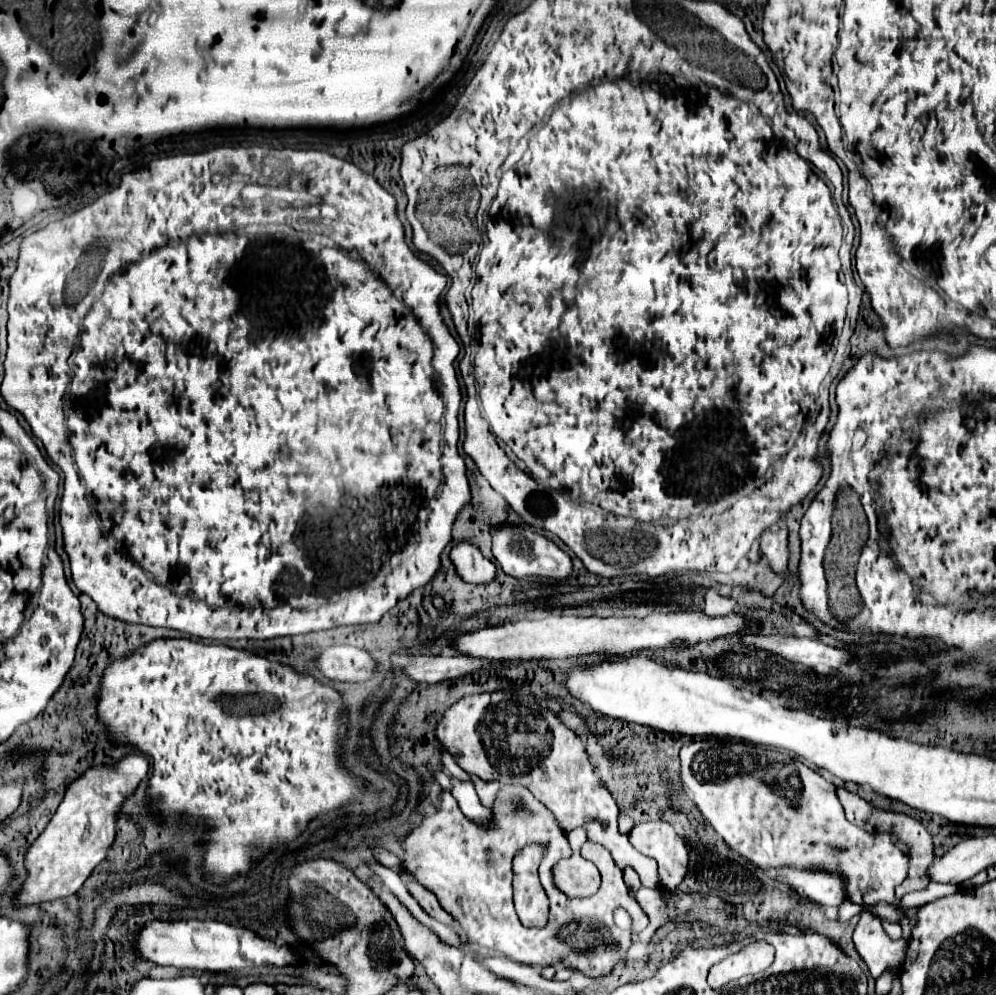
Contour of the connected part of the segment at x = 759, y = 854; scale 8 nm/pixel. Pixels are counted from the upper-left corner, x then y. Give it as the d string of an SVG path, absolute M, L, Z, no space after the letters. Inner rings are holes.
M702 740L680 750L684 786L704 818L732 850L758 866L798 866L842 874L846 878L846 898L862 906L860 922L854 930L854 946L872 978L882 976L890 968L900 968L906 958L906 942L890 940L882 922L874 918L868 908L880 900L894 902L894 888L908 874L908 858L902 850L888 834L866 834L866 830L850 824L838 802L836 786L804 764L802 774L798 774L798 760L742 744L742 750L738 750L742 752L742 760L748 760L748 766L754 766L758 774L770 782L766 784L756 776L756 770L742 766L740 756L728 746L730 744L724 742L724 748L720 748L720 740ZM770 786L774 786L778 794L774 794Z

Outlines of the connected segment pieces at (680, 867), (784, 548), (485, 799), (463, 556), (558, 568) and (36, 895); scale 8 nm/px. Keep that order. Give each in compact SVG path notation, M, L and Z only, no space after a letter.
M656 820L637 824L631 830L629 840L638 852L658 862L660 884L666 890L676 892L688 866L684 836L680 836L668 823Z
M778 528L776 532L766 530L760 536L760 554L766 558L768 568L774 574L784 574L788 564L788 532L786 528Z
M472 776L472 784L474 784L474 788L476 788L478 796L480 796L480 802L484 806L492 806L494 800L496 800L496 794L502 788L498 782L484 782L484 780L476 778L476 776Z
M466 540L452 548L450 558L458 574L470 584L488 584L496 578L496 566L488 558L484 558L476 546L472 546Z
M510 526L510 530L498 530L492 532L492 554L498 560L498 564L502 566L502 570L508 576L514 578L526 578L526 576L542 576L542 578L554 578L554 580L566 580L574 574L572 568L572 556L564 550L560 550L554 542L550 542L548 538L530 532L530 530L522 530L516 526Z
M132 754L132 756L122 758L116 766L92 766L92 768L88 768L78 780L74 780L66 788L66 796L60 802L60 806L58 806L56 814L52 816L50 824L46 826L46 830L38 836L38 840L26 852L28 878L24 882L22 892L16 896L16 906L40 904L40 902L72 896L72 894L76 894L82 888L86 878L96 868L96 864L100 864L106 858L108 848L114 842L114 824L116 824L116 812L120 810L120 804L124 802L124 798L128 794L132 794L136 790L136 786L140 784L140 780L146 774L148 774L148 760L146 760L146 756L134 756Z

